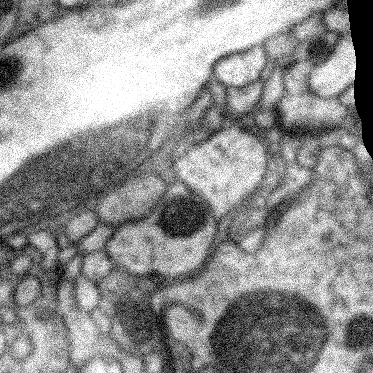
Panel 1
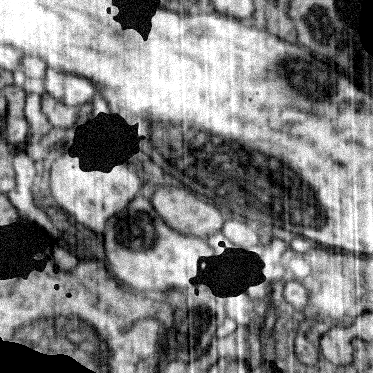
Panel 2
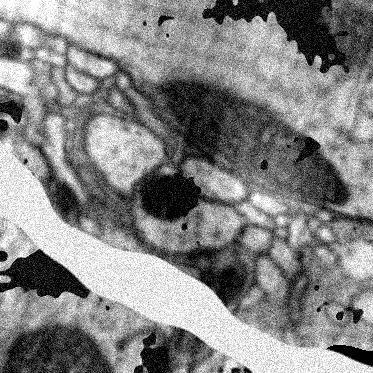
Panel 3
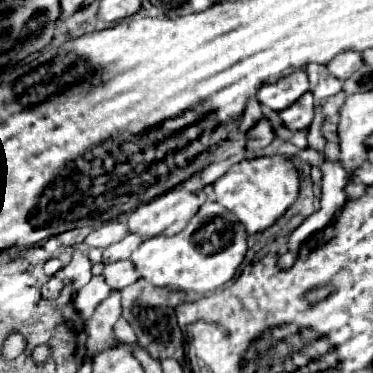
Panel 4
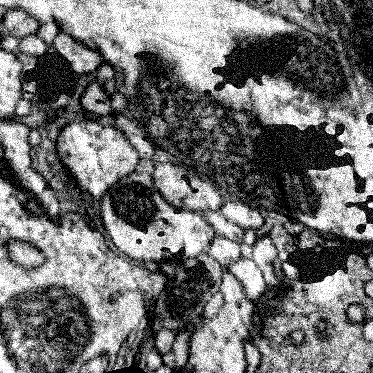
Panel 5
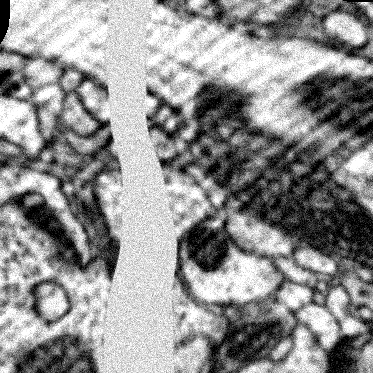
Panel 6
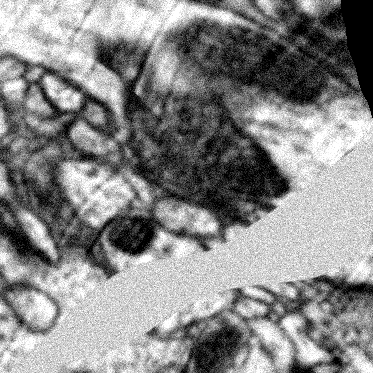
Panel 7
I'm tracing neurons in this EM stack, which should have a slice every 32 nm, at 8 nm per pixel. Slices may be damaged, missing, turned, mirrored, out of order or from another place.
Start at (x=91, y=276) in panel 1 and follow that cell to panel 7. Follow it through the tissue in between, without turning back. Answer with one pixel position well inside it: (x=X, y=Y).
(x=247, y=308)

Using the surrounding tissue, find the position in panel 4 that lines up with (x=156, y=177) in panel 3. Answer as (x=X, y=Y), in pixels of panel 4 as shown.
(x=223, y=215)

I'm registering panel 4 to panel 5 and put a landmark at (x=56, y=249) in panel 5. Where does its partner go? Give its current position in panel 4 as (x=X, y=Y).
(x=286, y=287)

